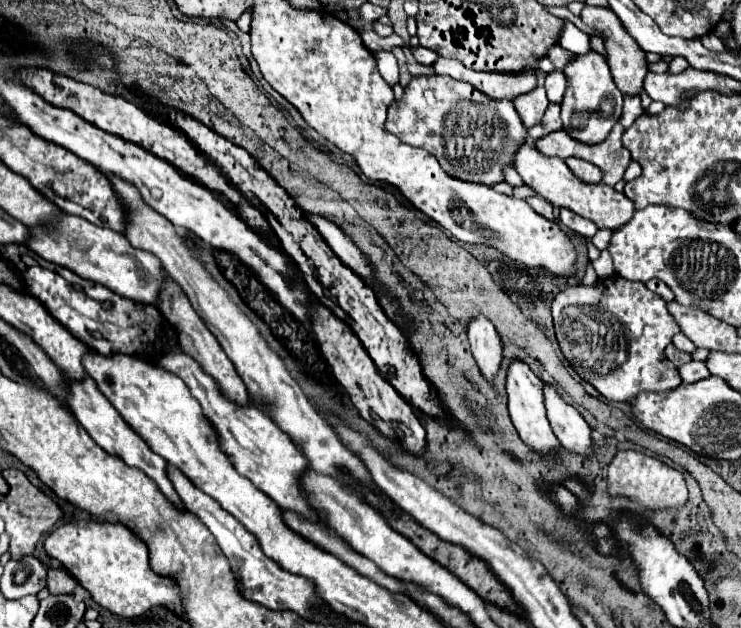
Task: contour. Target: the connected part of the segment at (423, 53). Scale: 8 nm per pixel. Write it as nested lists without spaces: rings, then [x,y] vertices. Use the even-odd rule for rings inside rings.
[[[406,44],[406,48],[410,48],[410,52],[414,54],[416,62],[420,62],[420,64],[426,64],[426,66],[430,66],[430,64],[432,64],[432,62],[438,58],[434,52],[430,52],[430,50],[422,48],[422,46],[416,46],[416,48],[412,48],[410,44]]]

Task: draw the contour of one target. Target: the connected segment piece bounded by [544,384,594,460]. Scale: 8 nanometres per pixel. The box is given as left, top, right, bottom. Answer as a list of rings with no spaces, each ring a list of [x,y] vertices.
[[[544,384],[544,400],[548,410],[548,420],[560,444],[568,452],[580,454],[586,460],[590,460],[594,456],[594,448],[592,448],[592,430],[586,424],[586,420],[578,414],[574,406],[566,404],[548,384]]]

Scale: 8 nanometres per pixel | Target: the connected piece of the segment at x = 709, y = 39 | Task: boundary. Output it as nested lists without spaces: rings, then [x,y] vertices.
[[[714,32],[706,34],[706,36],[702,38],[702,44],[704,44],[708,50],[712,50],[712,52],[724,52],[724,44],[722,44],[722,40],[720,40]]]

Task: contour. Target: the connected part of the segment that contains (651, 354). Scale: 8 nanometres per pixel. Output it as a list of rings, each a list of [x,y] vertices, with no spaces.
[[[620,276],[598,280],[594,286],[570,286],[556,294],[552,302],[552,316],[556,328],[556,340],[562,354],[576,370],[576,374],[592,384],[610,402],[630,402],[644,390],[672,390],[682,384],[678,368],[664,356],[664,348],[672,342],[672,336],[680,332],[676,320],[670,316],[666,302],[650,292],[642,282],[630,282]]]

